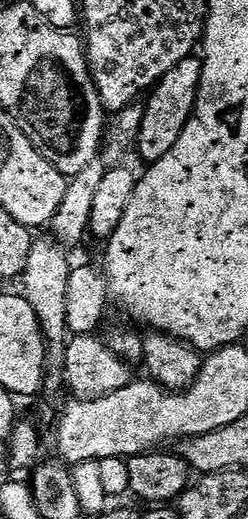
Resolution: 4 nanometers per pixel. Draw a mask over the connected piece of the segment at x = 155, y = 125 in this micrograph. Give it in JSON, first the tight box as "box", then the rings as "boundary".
{"box":[134,55,202,163],"boundary":[[[193,55],[182,59],[182,63],[174,67],[174,71],[166,71],[166,75],[162,75],[160,82],[152,86],[142,105],[144,114],[134,146],[135,152],[140,152],[144,163],[162,159],[162,155],[166,155],[166,151],[170,151],[170,147],[178,143],[178,135],[182,135],[196,106],[201,79],[202,61],[199,56]]]}

